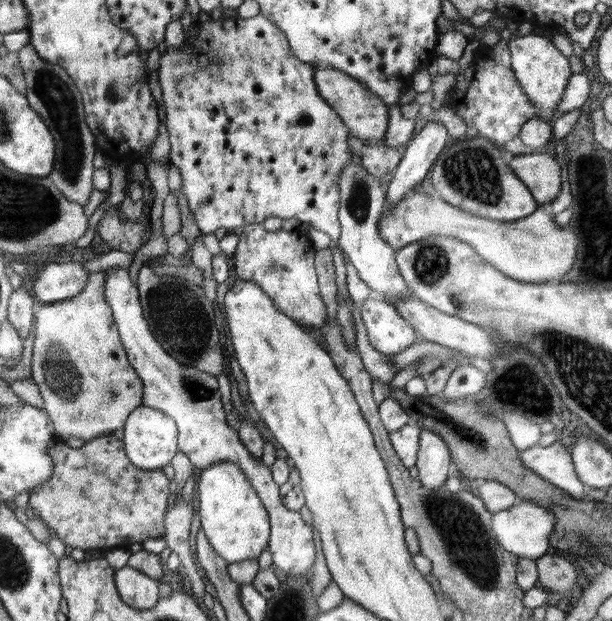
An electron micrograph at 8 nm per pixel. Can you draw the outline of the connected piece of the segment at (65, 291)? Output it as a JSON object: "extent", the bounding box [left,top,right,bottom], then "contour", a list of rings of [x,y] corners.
{"extent":[33,262,89,304],"contour":[[[79,262],[49,263],[33,279],[33,292],[38,304],[74,298],[87,285],[89,272]]]}

